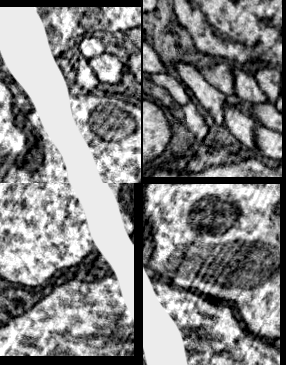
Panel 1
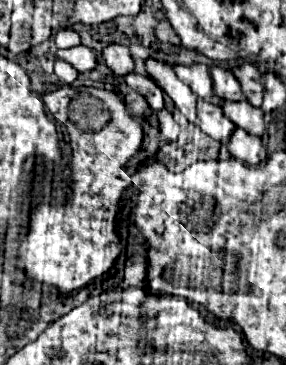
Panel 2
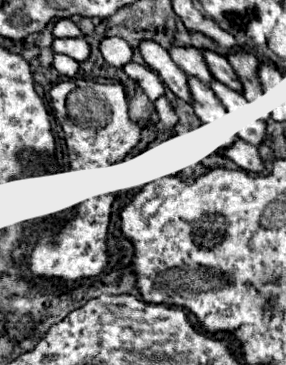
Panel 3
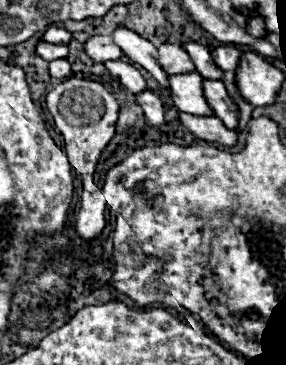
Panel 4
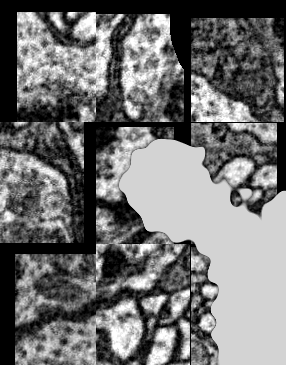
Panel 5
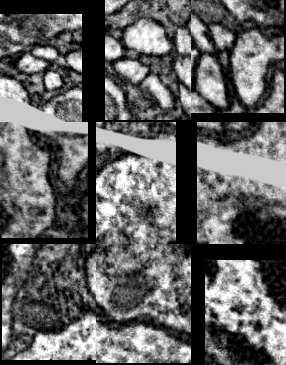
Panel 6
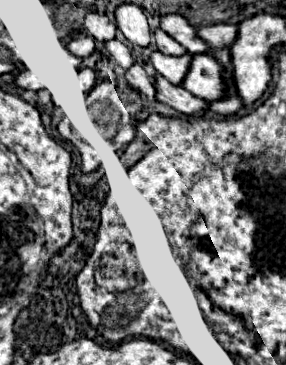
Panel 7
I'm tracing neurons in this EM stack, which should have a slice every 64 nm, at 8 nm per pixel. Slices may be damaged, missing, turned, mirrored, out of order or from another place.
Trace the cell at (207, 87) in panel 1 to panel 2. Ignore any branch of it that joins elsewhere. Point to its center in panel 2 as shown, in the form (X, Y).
(187, 101)

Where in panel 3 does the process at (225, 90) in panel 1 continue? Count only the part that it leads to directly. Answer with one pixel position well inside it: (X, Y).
(194, 64)

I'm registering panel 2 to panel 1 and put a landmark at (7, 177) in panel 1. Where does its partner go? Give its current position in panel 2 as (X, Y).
(31, 171)

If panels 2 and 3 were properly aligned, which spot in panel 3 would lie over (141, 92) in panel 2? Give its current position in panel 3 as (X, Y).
(143, 85)

